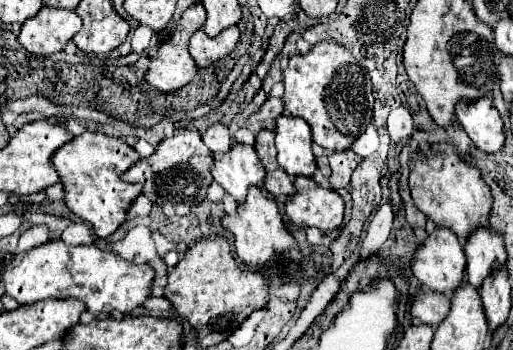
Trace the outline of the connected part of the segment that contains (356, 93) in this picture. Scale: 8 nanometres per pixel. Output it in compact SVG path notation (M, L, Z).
M321 41L305 55L291 55L283 71L285 109L309 123L313 143L327 151L345 151L365 131L373 115L369 73L341 45Z

